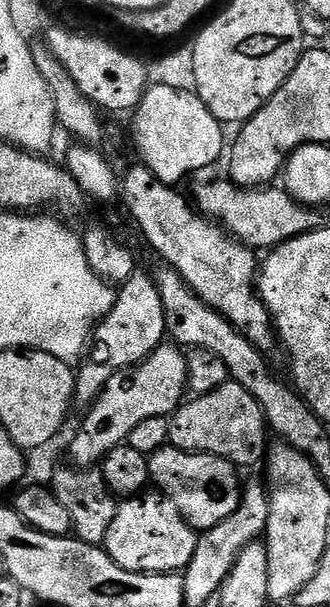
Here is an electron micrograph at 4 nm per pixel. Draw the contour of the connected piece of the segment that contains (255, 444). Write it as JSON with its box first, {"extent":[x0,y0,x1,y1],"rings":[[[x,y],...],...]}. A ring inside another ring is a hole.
{"extent":[169,381,268,469],"rings":[[[227,381],[207,395],[200,395],[183,402],[170,420],[169,446],[200,455],[215,455],[227,459],[239,469],[261,464],[268,451],[266,418],[252,393],[239,383]]]}

